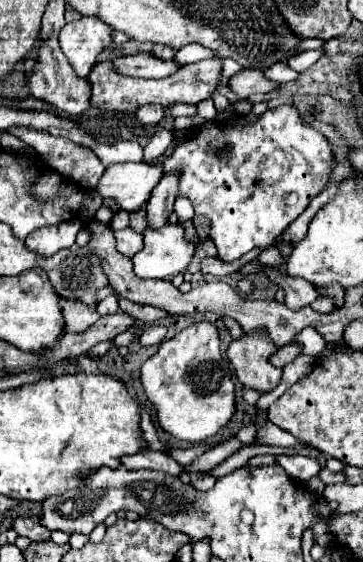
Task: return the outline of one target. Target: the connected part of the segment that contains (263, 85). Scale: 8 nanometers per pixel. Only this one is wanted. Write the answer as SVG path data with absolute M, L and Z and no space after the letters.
M254 68L236 72L236 74L230 78L230 82L228 82L228 88L230 88L234 94L242 96L242 98L248 98L250 94L256 94L256 92L270 92L270 90L274 90L276 86L278 86L278 84L274 84L274 82L270 82L270 80L264 78L262 70L254 70Z

